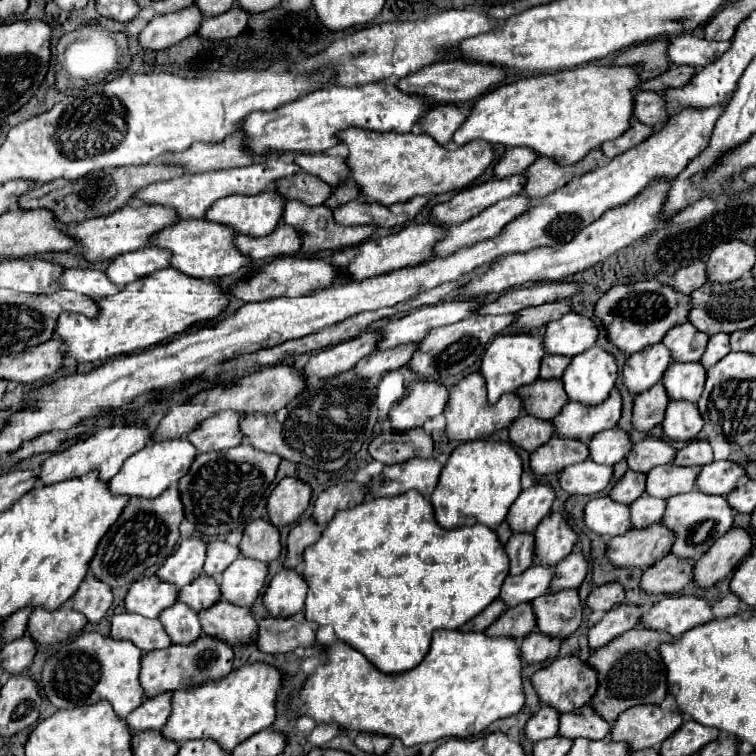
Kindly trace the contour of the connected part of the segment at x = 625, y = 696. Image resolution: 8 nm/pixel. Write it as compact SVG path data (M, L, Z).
M633 628L615 640L611 640L607 646L595 650L587 664L597 672L597 692L591 698L593 710L613 724L613 720L625 712L631 706L639 704L661 704L667 696L667 682L665 682L665 666L659 656L659 644L671 642L673 638L665 632L651 632L647 628Z

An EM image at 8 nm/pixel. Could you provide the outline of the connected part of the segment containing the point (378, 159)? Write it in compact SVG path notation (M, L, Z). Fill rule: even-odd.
M349 128L341 132L339 136L349 146L349 170L353 180L359 184L361 194L365 196L365 202L379 202L383 206L391 206L395 202L407 202L413 196L437 196L447 192L459 192L467 186L471 186L493 162L495 162L495 150L485 140L475 140L465 146L459 146L457 150L447 150L441 144L435 144L435 140L429 134L399 134L399 132L373 132L365 128Z

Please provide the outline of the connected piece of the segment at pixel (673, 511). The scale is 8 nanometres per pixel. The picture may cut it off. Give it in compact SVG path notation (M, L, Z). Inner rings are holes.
M691 490L687 494L677 494L667 500L667 508L663 518L659 520L665 528L669 528L675 534L675 542L671 546L671 554L695 562L701 558L711 544L721 538L725 532L731 530L733 526L733 510L725 502L723 496L709 496L699 490Z

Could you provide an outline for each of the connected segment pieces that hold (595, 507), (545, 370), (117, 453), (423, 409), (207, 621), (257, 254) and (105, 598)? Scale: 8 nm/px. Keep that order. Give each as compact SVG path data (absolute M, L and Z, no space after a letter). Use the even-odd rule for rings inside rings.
M599 496L587 502L583 510L585 526L599 536L619 536L631 528L627 506L613 502L609 496Z
M545 356L541 360L541 370L539 370L539 378L541 380L551 380L551 378L559 378L563 374L563 368L567 368L569 358L565 356Z
M137 422L137 424L115 424L115 426L109 426L109 428L101 428L93 436L89 436L87 440L81 440L81 442L73 444L71 448L67 448L65 452L51 454L43 462L37 480L39 480L41 486L49 486L49 484L61 482L61 480L85 476L85 474L89 474L93 470L97 470L101 482L111 480L119 472L123 462L131 454L139 452L147 442L151 442L151 430L147 430L143 422Z
M413 382L407 388L407 394L393 404L387 418L393 432L405 432L417 426L423 426L425 420L443 412L443 406L449 398L449 390L435 382Z
M217 602L199 612L201 630L207 636L225 640L229 646L237 646L243 640L251 640L257 634L257 622L249 608L241 608L227 602Z
M285 222L275 228L269 236L247 236L239 234L235 238L235 246L243 252L249 254L253 260L267 260L267 258L279 258L279 256L293 256L301 250L301 236L295 228L287 226Z
M89 574L71 600L73 600L75 612L81 612L83 616L87 616L91 624L99 624L99 620L105 616L105 612L113 602L113 594L111 594L111 588L107 588L105 584L99 584L99 580L93 580L93 576Z

